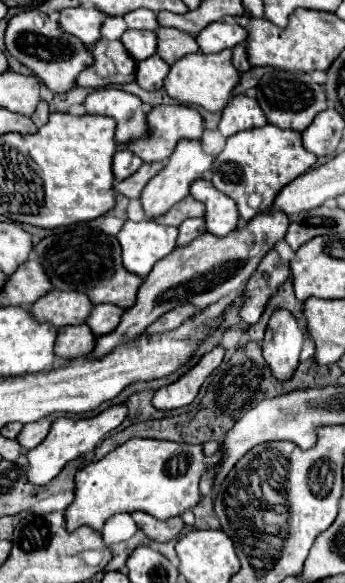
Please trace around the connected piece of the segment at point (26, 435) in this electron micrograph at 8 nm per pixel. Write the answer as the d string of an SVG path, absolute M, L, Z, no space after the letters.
M44 418L44 422L32 422L32 424L28 424L28 426L22 428L22 432L20 432L20 436L18 436L16 440L18 440L20 446L24 446L26 450L36 448L36 446L48 436L50 426L52 426L52 422L50 422L48 418Z

